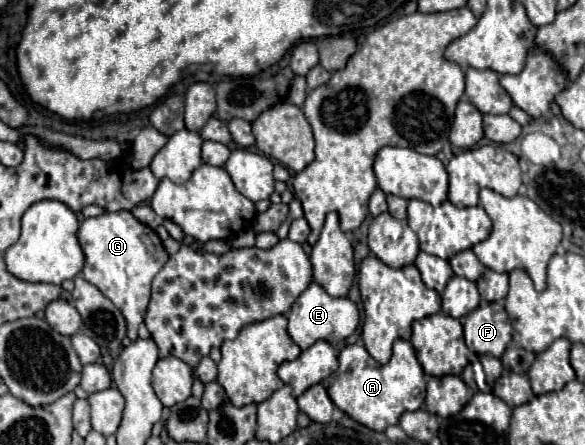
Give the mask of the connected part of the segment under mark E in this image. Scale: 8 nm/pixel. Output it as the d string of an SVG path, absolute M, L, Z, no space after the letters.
M312 282L292 304L288 314L288 334L292 340L306 350L316 340L328 340L330 344L338 344L340 340L348 338L360 322L360 314L356 304L350 298L332 298L320 284Z

